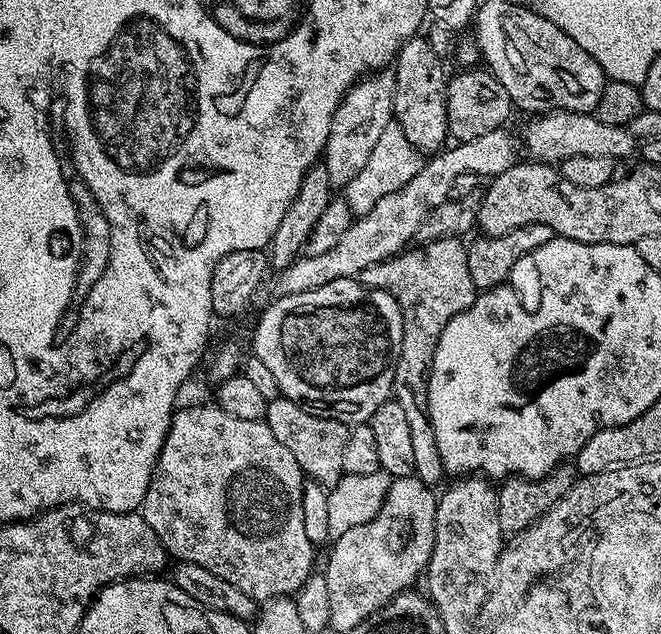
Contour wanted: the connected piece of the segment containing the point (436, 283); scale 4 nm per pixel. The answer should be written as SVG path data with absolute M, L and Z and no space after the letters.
M442 237L419 246L409 247L398 256L366 266L358 277L369 288L381 288L398 302L404 319L402 346L394 370L392 396L402 406L410 426L410 439L414 449L414 474L423 484L436 486L446 473L442 466L442 454L438 454L438 442L434 438L434 426L428 417L428 374L432 370L434 350L446 322L476 301L478 290L474 278L470 278L468 250L463 239Z

